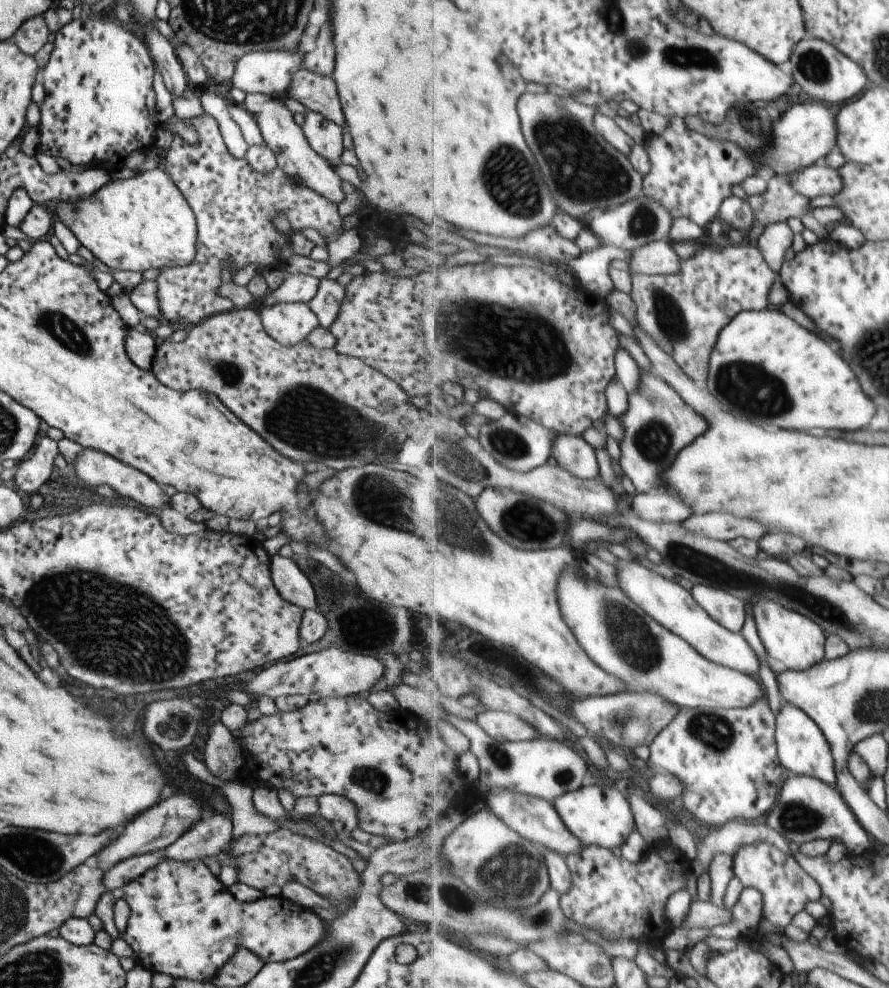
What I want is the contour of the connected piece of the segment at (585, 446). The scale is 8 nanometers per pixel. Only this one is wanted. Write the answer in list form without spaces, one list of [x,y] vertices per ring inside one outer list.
[[[559,433],[553,441],[552,456],[557,464],[582,479],[597,479],[601,470],[595,448],[580,435]]]

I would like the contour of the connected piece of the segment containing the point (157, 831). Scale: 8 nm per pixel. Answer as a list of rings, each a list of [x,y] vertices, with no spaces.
[[[173,794],[169,798],[163,798],[155,806],[143,810],[129,826],[125,826],[123,834],[119,834],[117,840],[111,846],[101,850],[101,854],[99,854],[99,868],[105,868],[107,864],[115,864],[115,862],[119,862],[123,858],[129,858],[133,854],[151,852],[151,850],[159,850],[163,846],[169,846],[187,828],[191,828],[191,824],[197,822],[199,818],[201,818],[201,806],[199,806],[199,802],[193,796]]]

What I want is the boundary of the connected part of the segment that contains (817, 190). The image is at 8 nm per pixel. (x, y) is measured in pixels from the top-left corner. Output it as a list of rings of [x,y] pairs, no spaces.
[[[819,161],[794,174],[792,184],[797,192],[810,199],[819,196],[834,197],[844,187],[838,170],[829,168],[825,161]]]

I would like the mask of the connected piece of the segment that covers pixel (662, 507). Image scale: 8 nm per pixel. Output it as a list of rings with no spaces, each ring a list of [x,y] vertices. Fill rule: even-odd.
[[[663,490],[636,492],[629,503],[638,517],[659,524],[681,524],[693,514],[693,510],[687,504],[683,504],[677,498],[677,494],[673,494],[671,490],[669,492],[663,492]]]

